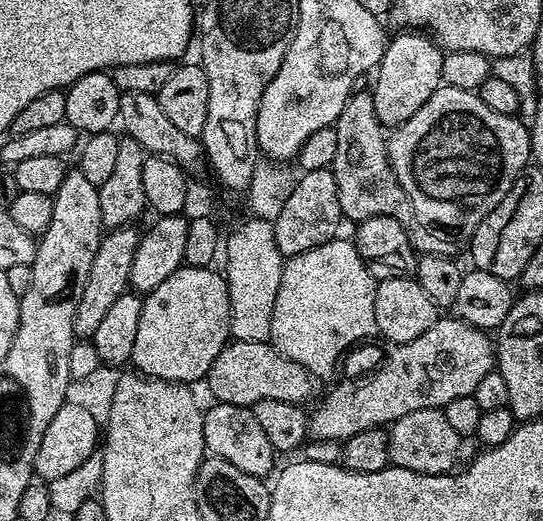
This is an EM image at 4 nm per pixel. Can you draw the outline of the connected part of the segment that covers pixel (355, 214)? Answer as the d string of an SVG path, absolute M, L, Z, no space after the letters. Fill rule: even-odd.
M355 89L333 125L336 132L336 156L333 172L338 189L338 199L343 219L357 224L372 216L392 216L397 222L413 219L414 209L396 180L396 172L390 163L390 153L386 150L387 131L376 116L376 104L369 89Z

